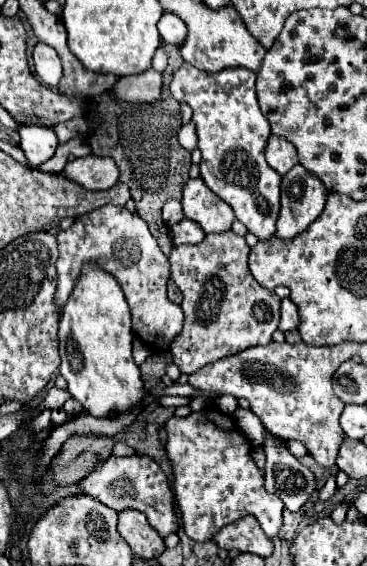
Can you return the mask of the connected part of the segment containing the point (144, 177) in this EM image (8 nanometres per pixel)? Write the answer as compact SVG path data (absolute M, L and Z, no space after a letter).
M161 44L161 50L169 56L169 64L163 72L163 94L161 102L153 104L125 104L117 102L111 92L99 94L91 98L89 104L89 116L97 118L99 126L89 136L89 144L93 148L95 156L111 156L121 172L119 180L125 182L131 190L131 196L137 204L137 214L149 224L149 230L153 238L157 240L161 252L165 256L171 254L173 240L169 236L169 228L161 220L161 208L167 200L181 198L183 184L189 180L189 168L191 168L191 154L181 148L177 142L177 132L181 128L179 120L179 102L169 92L169 84L173 80L173 74L183 64L183 58L179 54L179 46L175 44Z

